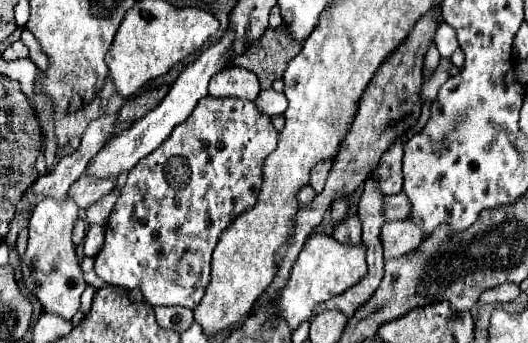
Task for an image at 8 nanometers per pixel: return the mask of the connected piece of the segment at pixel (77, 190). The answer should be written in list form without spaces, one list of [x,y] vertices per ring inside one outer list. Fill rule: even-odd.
[[[79,178],[71,190],[69,190],[69,198],[81,208],[89,208],[91,204],[95,204],[99,198],[103,198],[105,194],[109,194],[115,186],[115,178],[105,178],[103,182],[91,182],[89,178]]]

